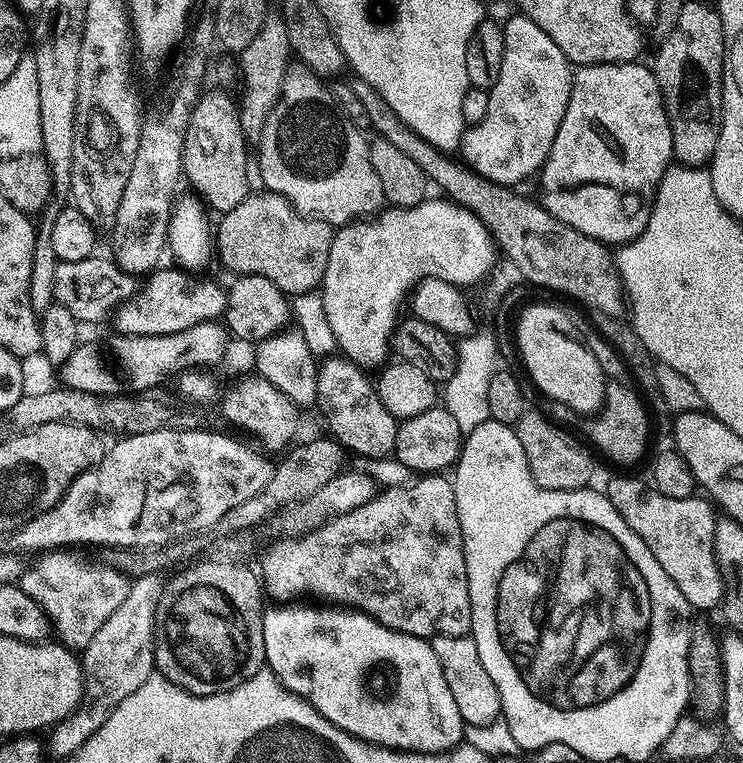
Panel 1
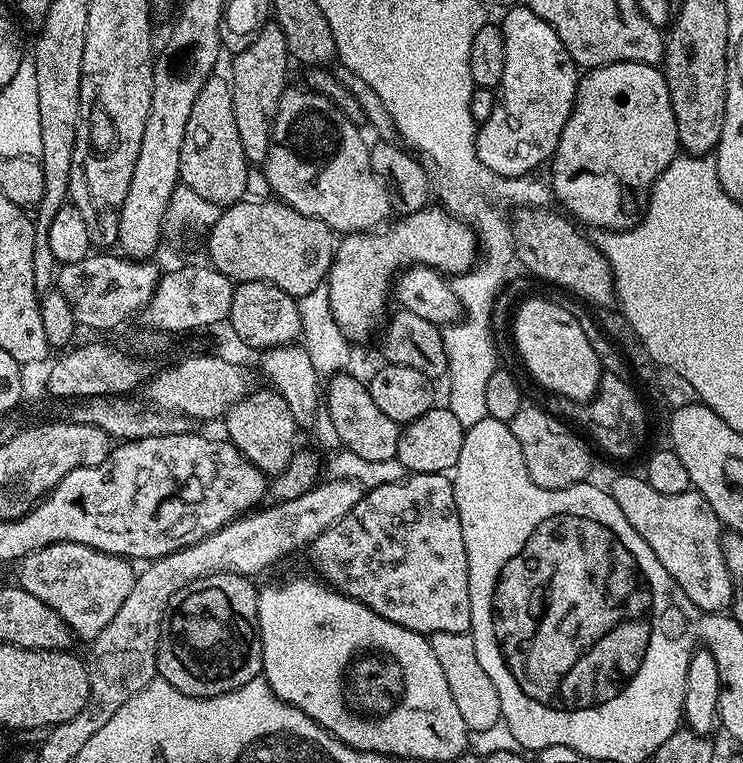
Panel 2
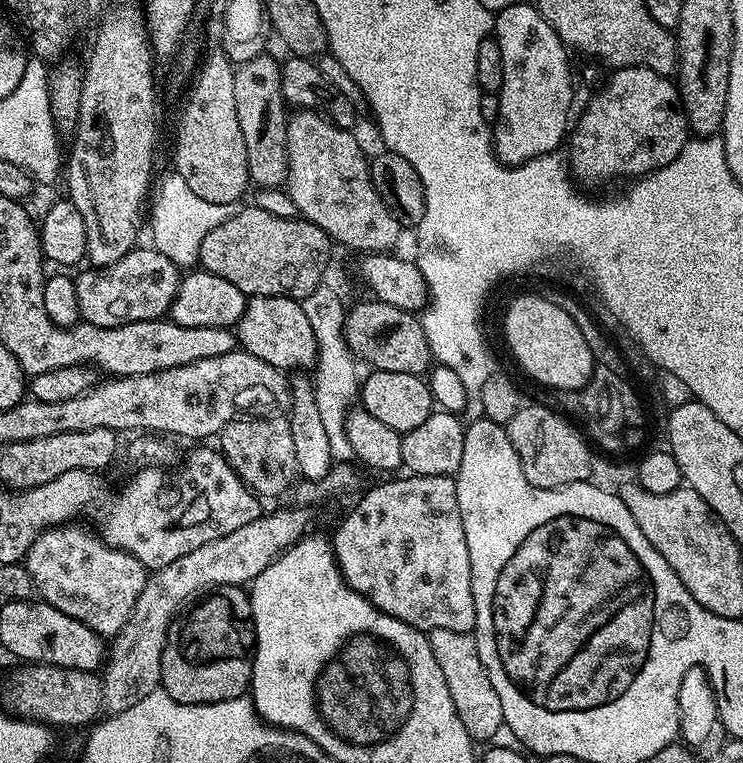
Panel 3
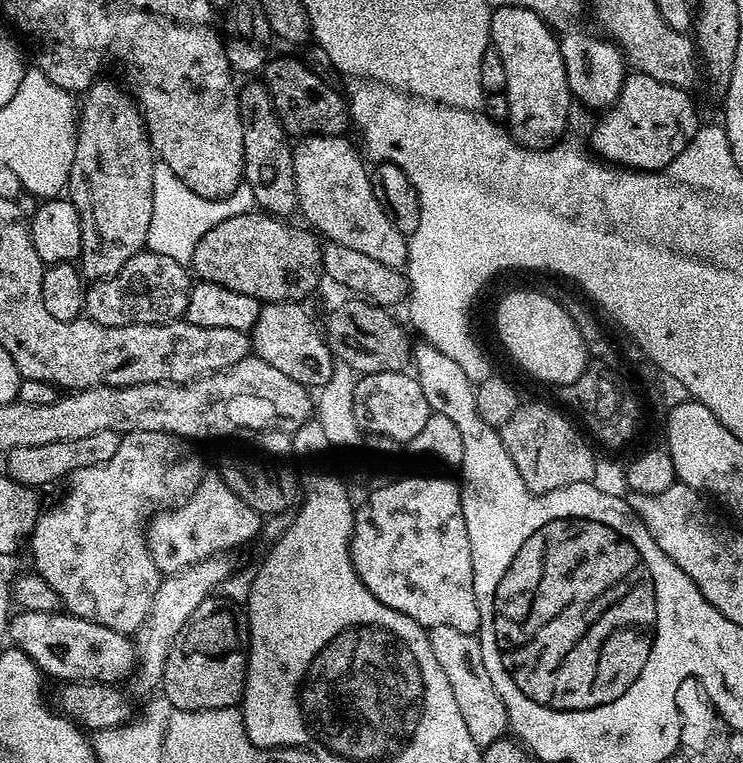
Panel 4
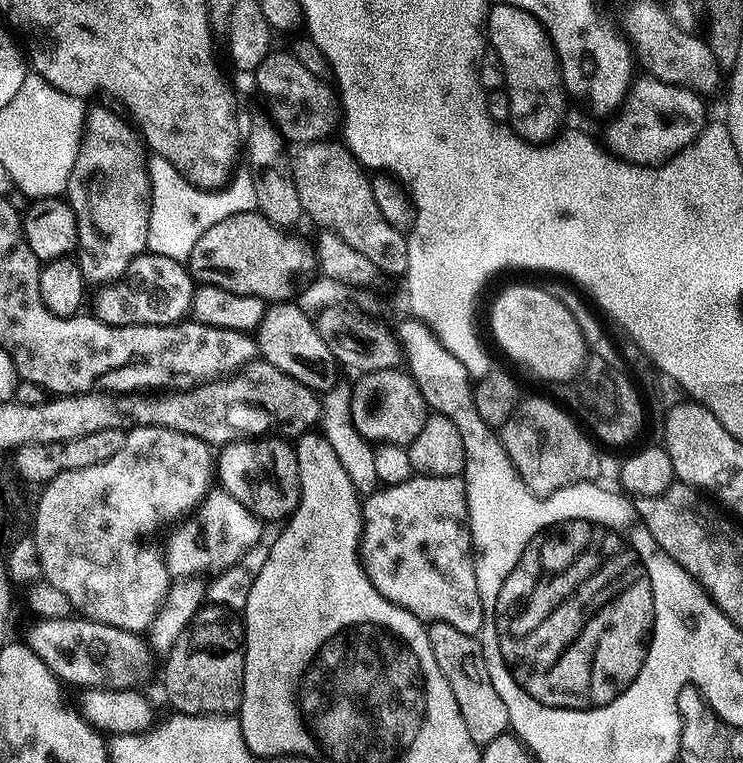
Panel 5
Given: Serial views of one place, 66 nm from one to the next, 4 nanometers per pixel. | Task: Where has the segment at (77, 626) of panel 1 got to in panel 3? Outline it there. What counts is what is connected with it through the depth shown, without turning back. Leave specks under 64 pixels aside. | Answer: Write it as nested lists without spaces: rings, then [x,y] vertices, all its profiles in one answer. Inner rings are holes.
[[[69,522],[59,528],[47,528],[45,532],[30,546],[28,555],[24,557],[22,563],[27,568],[33,586],[38,593],[39,599],[44,603],[62,610],[70,618],[78,618],[90,630],[94,630],[105,638],[117,636],[126,626],[142,590],[148,582],[149,569],[138,562],[128,552],[123,552],[120,548],[111,548],[99,535],[87,532],[84,528],[76,528],[75,523]]]

